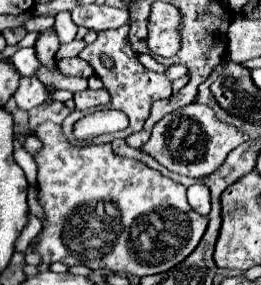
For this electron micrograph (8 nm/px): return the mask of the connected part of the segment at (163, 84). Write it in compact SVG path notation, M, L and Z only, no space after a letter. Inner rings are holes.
M128 26L116 28L116 30L104 30L104 32L100 32L98 38L96 38L92 44L88 44L88 46L84 46L84 50L80 50L78 58L86 60L86 62L94 68L96 76L98 76L98 78L104 82L104 86L108 88L108 92L110 92L110 96L112 96L112 102L108 104L108 108L112 108L112 110L122 110L122 112L130 118L130 126L128 126L126 130L120 130L120 132L114 132L114 134L100 134L100 136L94 138L96 144L112 142L112 140L116 140L116 138L126 138L126 136L130 136L130 134L134 134L134 132L140 132L142 126L144 126L144 122L146 122L146 118L150 116L150 106L152 106L152 102L164 100L164 98L168 98L168 96L172 94L172 82L168 80L168 76L144 68L144 66L140 64L140 60L138 60L138 54L132 52L130 42L128 42ZM102 54L110 56L116 66L114 66L114 68L106 68L104 64L100 64L100 56L102 56Z

